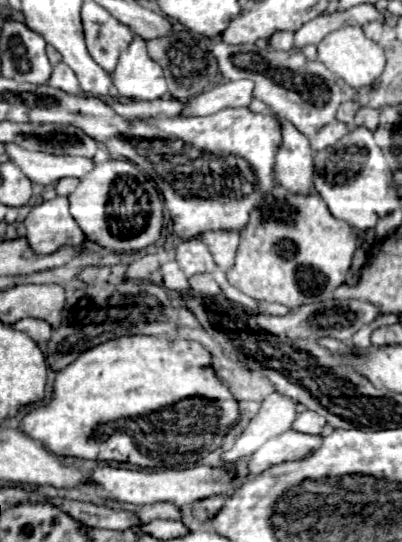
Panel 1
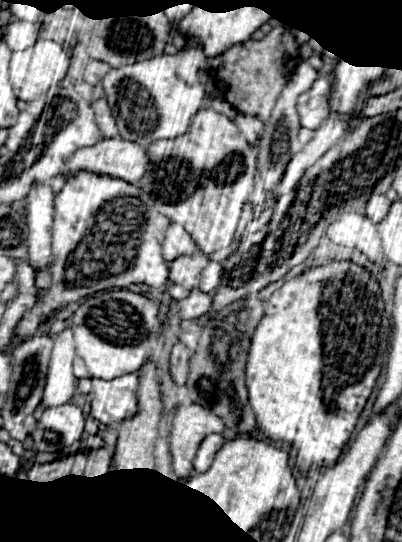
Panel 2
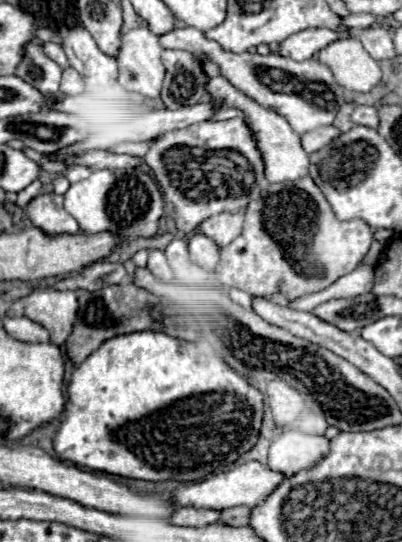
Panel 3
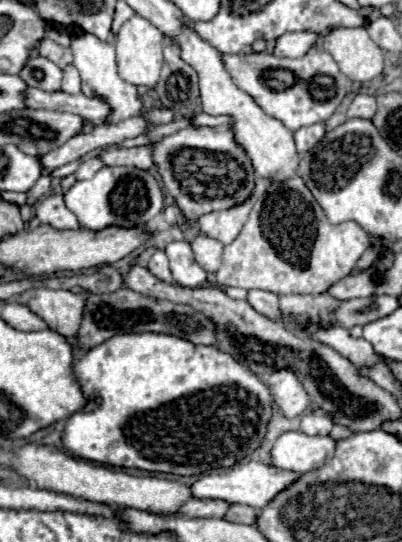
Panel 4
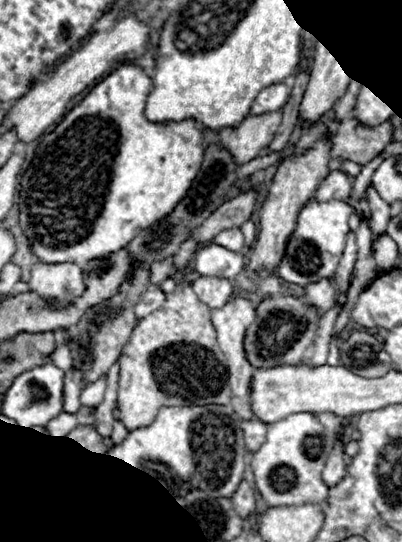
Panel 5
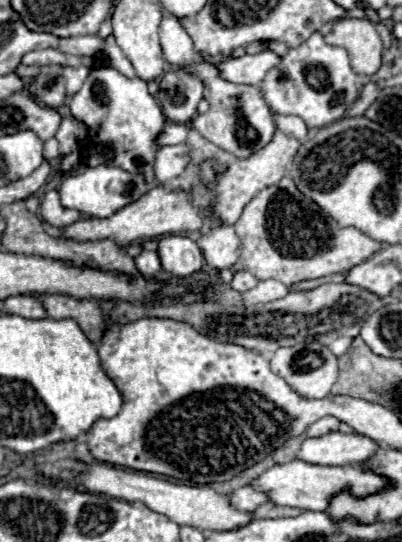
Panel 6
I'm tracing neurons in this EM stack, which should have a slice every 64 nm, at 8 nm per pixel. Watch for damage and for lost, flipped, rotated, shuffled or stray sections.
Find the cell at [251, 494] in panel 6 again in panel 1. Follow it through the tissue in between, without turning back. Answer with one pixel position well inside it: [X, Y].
[150, 513]

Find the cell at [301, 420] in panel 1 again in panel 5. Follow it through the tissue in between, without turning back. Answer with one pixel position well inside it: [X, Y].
[10, 274]

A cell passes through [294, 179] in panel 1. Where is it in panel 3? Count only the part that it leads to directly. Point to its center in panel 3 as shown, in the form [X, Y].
[285, 160]

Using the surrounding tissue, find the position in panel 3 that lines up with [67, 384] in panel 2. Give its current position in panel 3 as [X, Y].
[54, 170]

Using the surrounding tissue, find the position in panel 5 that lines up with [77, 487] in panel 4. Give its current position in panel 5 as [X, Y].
[97, 45]

